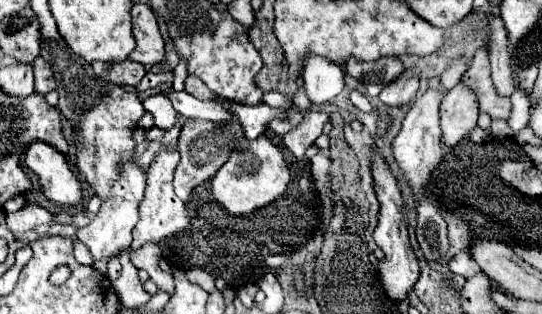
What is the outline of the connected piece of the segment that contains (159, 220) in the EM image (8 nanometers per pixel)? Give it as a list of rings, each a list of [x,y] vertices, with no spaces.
[[[162,152],[156,156],[156,160],[150,164],[148,172],[146,172],[146,194],[144,200],[140,204],[140,220],[134,228],[134,244],[130,244],[130,250],[140,250],[144,244],[154,242],[158,244],[164,238],[176,236],[184,230],[190,228],[190,218],[186,212],[184,202],[174,194],[174,186],[172,186],[172,176],[174,176],[174,168],[178,166],[178,152]]]

